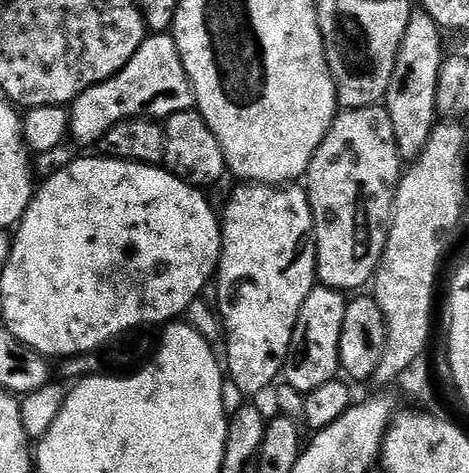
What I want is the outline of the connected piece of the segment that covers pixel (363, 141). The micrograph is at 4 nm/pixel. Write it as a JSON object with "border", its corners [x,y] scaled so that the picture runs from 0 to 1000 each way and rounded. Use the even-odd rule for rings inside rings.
{"border":[[[823,224],[772,226],[751,235],[731,230],[716,241],[710,264],[701,273],[693,298],[684,298],[684,307],[676,315],[676,323],[667,332],[650,372],[650,402],[663,427],[663,448],[672,461],[672,577],[678,596],[687,605],[708,607],[710,613],[733,619],[757,619],[774,611],[763,611],[763,607],[774,607],[780,598],[785,605],[797,592],[800,573],[808,567],[808,554],[825,516],[825,495],[834,482],[834,450],[842,444],[842,402],[851,397],[855,376],[855,351],[851,353],[851,345],[855,347],[855,330],[846,315],[846,290],[838,285],[838,256],[829,252]]]}

